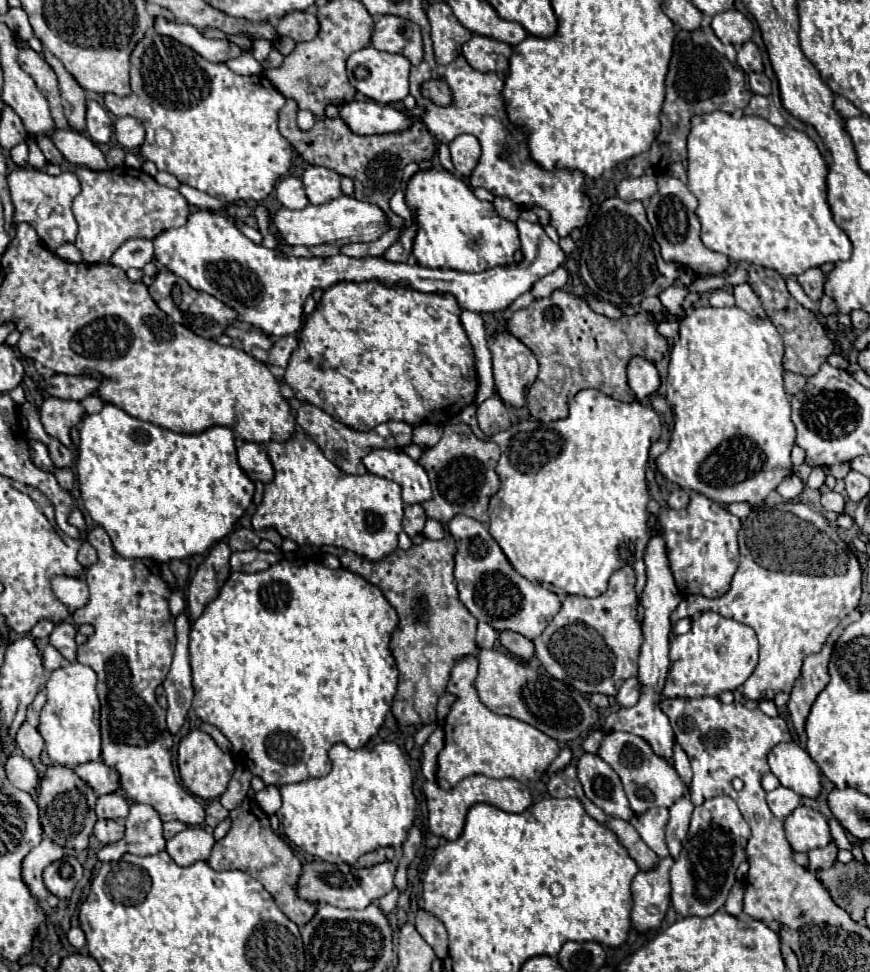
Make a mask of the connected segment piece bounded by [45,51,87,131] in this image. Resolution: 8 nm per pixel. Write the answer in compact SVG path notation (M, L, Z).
M47 51L45 61L53 67L53 71L59 77L59 89L63 97L63 109L65 117L75 131L85 131L85 111L87 111L87 93L85 89L75 81L75 77L63 67L63 63Z

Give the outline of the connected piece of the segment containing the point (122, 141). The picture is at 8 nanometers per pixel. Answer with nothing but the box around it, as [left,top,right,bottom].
[115,117,145,167]

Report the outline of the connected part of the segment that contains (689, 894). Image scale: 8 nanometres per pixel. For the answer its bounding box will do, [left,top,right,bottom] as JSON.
[671,795,749,917]

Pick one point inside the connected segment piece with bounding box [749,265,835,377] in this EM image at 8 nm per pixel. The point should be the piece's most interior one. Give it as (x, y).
(807, 345)

